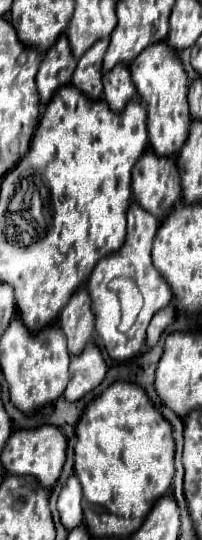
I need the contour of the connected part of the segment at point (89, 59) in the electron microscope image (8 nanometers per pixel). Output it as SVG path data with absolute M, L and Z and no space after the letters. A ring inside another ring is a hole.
M108 38L98 40L80 60L72 76L72 86L80 88L90 100L102 98L102 58L108 48Z

